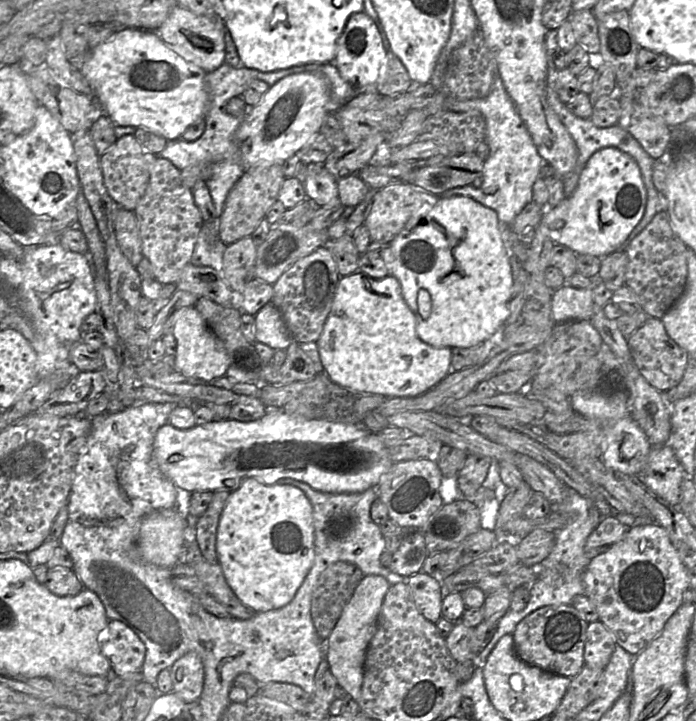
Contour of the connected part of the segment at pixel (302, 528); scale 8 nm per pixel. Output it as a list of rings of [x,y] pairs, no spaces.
[[[246,478],[242,481],[237,490],[230,493],[226,505],[222,511],[217,530],[216,552],[224,577],[232,591],[245,606],[253,609],[256,613],[259,613],[279,609],[291,602],[313,564],[315,558],[314,544],[315,529],[313,522],[313,509],[309,499],[302,490],[292,485],[269,485],[255,478]]]

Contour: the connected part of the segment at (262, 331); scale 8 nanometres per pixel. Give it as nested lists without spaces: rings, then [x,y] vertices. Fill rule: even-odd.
[[[269,302],[255,314],[255,339],[275,350],[286,350],[293,341],[277,307]]]

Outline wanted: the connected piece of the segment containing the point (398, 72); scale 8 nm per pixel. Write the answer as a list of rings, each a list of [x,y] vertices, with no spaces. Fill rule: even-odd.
[[[388,49],[387,54],[387,70],[380,76],[375,85],[375,90],[381,95],[392,95],[408,91],[413,82],[401,62],[401,60]]]

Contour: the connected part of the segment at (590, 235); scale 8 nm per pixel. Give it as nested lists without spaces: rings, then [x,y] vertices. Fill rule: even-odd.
[[[605,147],[594,152],[580,173],[577,187],[554,208],[543,211],[539,224],[547,229],[547,236],[555,243],[572,249],[577,254],[605,257],[626,242],[643,217],[647,204],[647,191],[637,162],[615,147]]]

